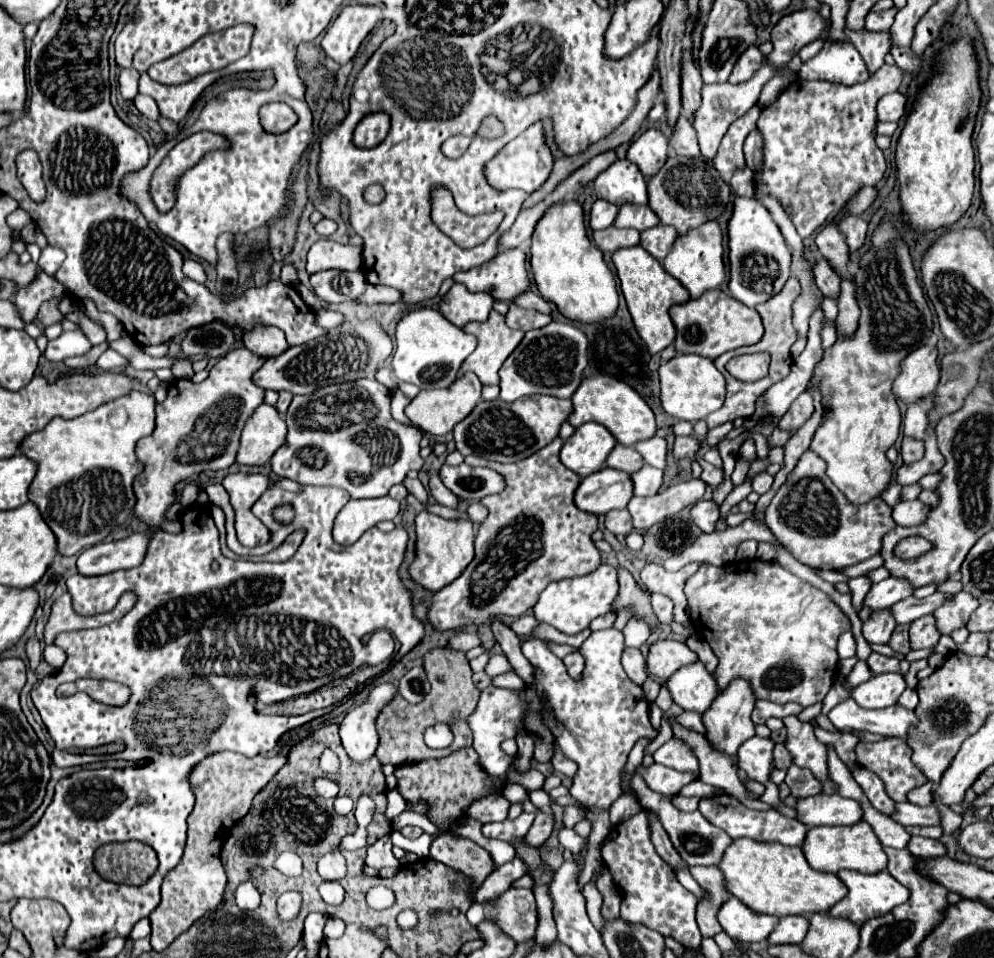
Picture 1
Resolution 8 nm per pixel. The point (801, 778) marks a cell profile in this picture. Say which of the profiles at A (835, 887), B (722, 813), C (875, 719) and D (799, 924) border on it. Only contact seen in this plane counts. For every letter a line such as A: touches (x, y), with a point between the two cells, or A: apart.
A: apart
B: apart
C: apart
D: apart

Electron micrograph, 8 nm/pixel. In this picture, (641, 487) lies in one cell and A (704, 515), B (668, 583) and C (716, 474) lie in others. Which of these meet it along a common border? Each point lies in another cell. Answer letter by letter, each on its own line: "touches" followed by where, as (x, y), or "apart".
A: apart
B: apart
C: apart

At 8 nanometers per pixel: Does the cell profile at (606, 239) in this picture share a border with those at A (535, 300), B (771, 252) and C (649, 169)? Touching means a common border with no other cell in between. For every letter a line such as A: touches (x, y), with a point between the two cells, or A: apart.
A: apart
B: apart
C: apart

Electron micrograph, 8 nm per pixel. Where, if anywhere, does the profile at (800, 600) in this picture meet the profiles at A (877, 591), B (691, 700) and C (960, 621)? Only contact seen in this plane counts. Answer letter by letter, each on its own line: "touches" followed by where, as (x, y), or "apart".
A: apart
B: touches (716, 681)
C: apart

